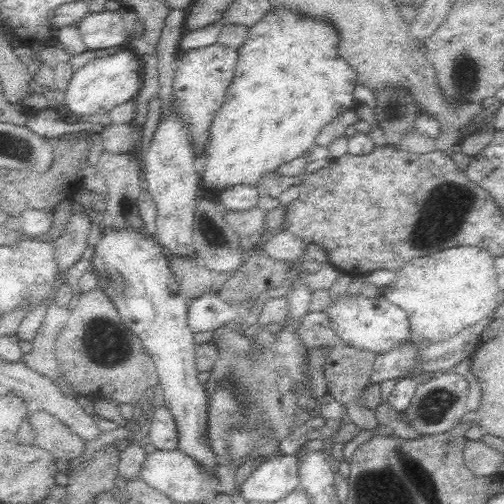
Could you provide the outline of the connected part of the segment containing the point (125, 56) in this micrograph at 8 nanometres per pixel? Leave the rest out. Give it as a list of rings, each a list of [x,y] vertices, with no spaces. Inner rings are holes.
[[[126,47],[115,54],[96,58],[85,64],[69,81],[65,91],[67,107],[76,116],[94,114],[106,118],[113,108],[138,96],[142,78],[141,61],[134,51]]]

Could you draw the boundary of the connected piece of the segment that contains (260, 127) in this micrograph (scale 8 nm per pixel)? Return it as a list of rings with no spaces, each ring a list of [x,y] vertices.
[[[270,9],[260,22],[251,26],[248,31],[246,42],[238,48],[239,60],[236,63],[235,77],[232,79],[231,85],[227,88],[224,102],[222,106],[214,114],[210,126],[208,126],[209,140],[208,147],[205,147],[204,158],[206,159],[206,168],[202,172],[202,177],[199,178],[200,190],[208,190],[216,194],[232,186],[254,186],[258,187],[259,181],[268,175],[278,175],[276,171],[281,165],[291,162],[292,160],[304,155],[316,145],[318,134],[324,129],[333,118],[336,118],[340,113],[351,108],[352,103],[356,102],[352,92],[357,84],[356,71],[340,58],[338,55],[338,42],[340,37],[334,31],[332,25],[324,23],[324,21],[314,21],[312,19],[304,19],[300,13],[292,13],[286,9]]]

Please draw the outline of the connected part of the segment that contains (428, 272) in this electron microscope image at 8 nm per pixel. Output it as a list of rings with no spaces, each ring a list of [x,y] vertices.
[[[476,246],[446,248],[408,261],[395,272],[392,283],[380,291],[408,315],[410,337],[430,343],[443,341],[482,321],[498,306],[494,259],[487,250]]]

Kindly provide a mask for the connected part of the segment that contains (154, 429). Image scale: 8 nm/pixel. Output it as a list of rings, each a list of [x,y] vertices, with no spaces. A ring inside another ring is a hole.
[[[158,407],[148,426],[149,442],[158,450],[174,450],[178,446],[178,429],[172,412],[168,407]]]

